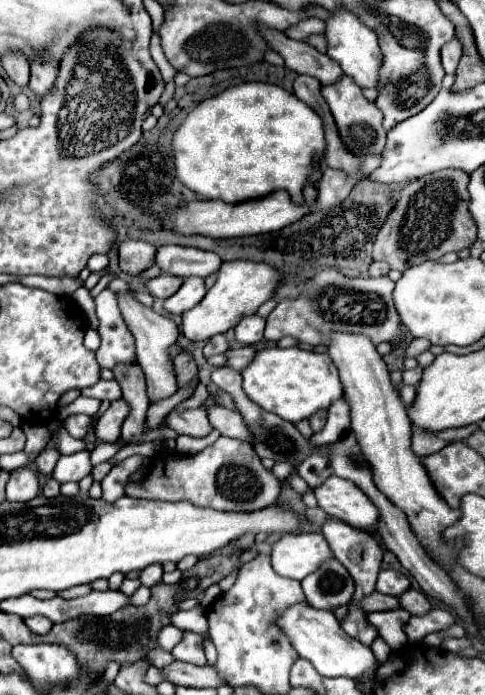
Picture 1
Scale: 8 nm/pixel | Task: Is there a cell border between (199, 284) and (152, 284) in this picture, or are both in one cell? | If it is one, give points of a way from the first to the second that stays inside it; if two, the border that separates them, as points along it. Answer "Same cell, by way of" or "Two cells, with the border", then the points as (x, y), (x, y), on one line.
Two cells, with the border (164, 300), (168, 299), (169, 297), (171, 297), (171, 295), (174, 295), (179, 290), (179, 287), (181, 287), (181, 285), (183, 284), (183, 278)

